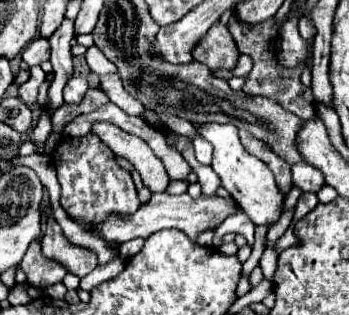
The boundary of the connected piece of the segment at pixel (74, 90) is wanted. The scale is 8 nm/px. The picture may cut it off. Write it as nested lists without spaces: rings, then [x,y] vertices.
[[[73,77],[67,81],[65,89],[63,89],[63,99],[65,103],[81,103],[85,91],[89,89],[85,77]]]

